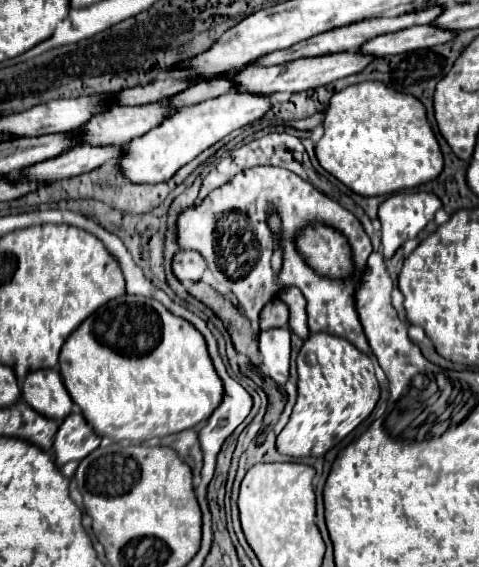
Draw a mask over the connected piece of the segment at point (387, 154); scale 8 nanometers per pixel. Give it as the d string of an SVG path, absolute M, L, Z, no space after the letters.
M369 80L337 92L331 98L329 108L325 110L323 128L325 134L315 146L315 156L319 164L359 196L385 196L399 190L415 188L429 180L435 180L443 170L443 156L435 134L425 118L423 104L413 96L383 86L381 82Z

